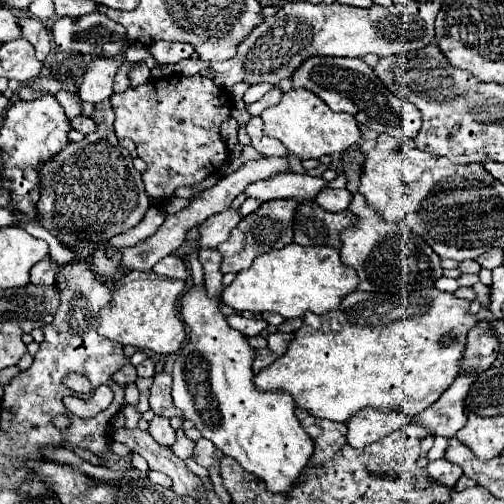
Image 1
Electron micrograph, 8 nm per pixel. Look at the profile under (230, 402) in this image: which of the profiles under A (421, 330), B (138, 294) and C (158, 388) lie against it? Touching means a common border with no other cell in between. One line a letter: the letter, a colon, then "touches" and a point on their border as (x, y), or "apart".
A: touches (273, 390)
B: touches (183, 322)
C: touches (172, 397)

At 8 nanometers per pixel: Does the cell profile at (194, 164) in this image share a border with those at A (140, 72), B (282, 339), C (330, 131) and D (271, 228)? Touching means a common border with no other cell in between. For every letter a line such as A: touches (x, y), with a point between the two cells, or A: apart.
A: touches (141, 84)
B: apart
C: apart
D: apart

